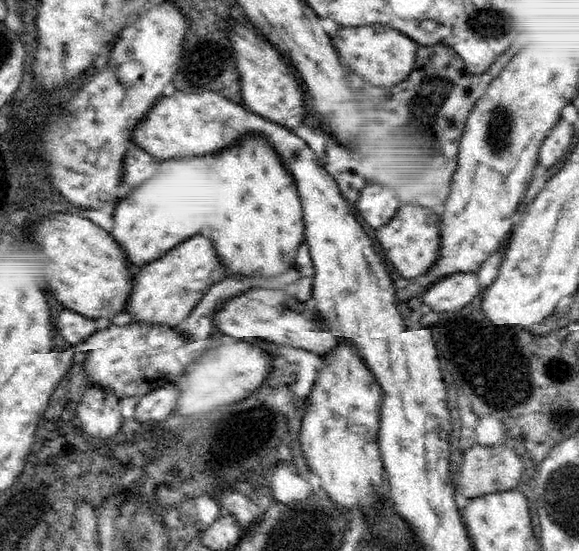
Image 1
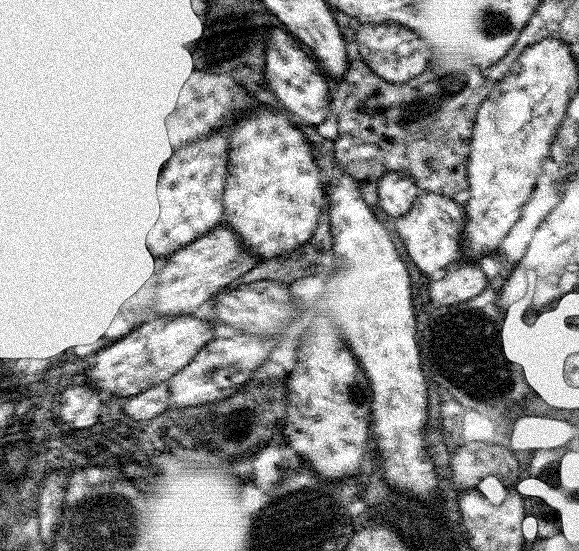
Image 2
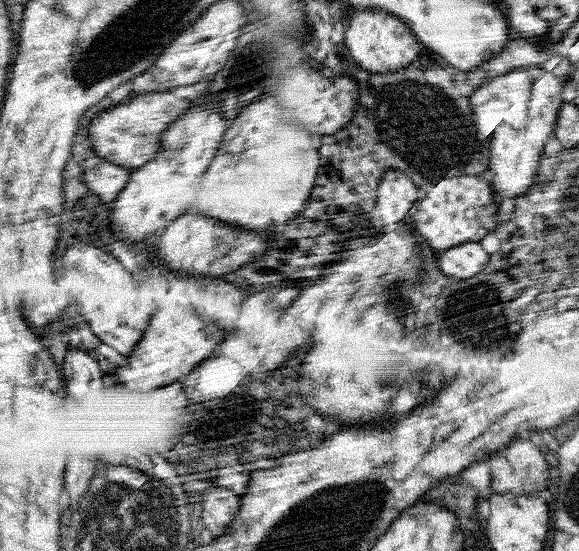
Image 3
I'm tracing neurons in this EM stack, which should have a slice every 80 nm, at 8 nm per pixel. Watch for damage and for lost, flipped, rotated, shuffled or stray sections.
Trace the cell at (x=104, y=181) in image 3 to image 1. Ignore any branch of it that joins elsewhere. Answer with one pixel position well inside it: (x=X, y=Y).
(x=139, y=165)

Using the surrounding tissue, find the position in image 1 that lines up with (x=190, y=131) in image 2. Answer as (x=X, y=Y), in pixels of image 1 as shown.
(x=175, y=139)

